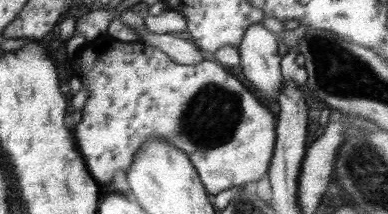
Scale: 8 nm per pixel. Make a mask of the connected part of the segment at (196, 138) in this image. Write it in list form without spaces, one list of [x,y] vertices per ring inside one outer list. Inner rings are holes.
[[[107,36],[86,41],[74,56],[79,66],[77,75],[89,90],[89,100],[81,110],[81,120],[73,134],[89,174],[99,186],[109,184],[117,172],[127,172],[140,147],[152,139],[162,139],[184,153],[197,170],[205,191],[212,195],[232,187],[256,184],[267,175],[274,152],[277,113],[262,104],[217,61],[204,59],[199,64],[177,64],[159,48],[141,40],[124,43]]]

